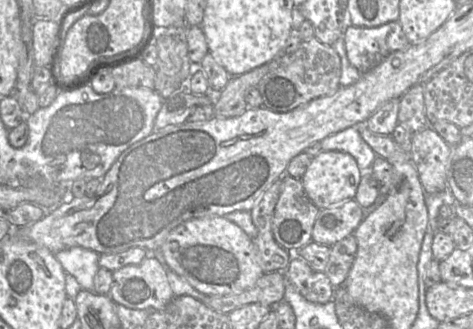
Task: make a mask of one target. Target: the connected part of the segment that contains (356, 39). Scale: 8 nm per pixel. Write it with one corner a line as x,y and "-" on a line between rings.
398,21
378,27
347,25
343,38
347,58
361,74
379,65
392,52
410,45

